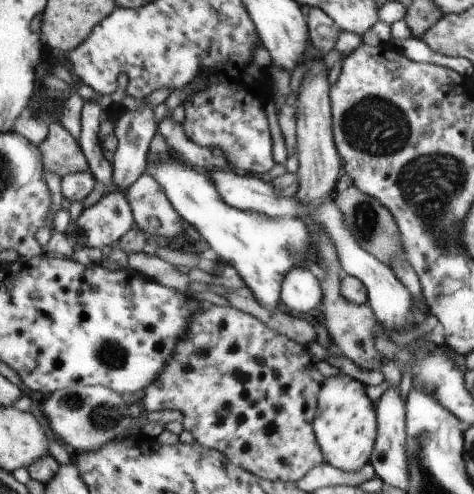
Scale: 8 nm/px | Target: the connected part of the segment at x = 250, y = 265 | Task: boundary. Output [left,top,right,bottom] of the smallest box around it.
[147,158,318,310]

